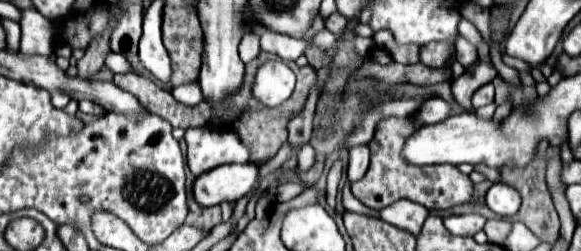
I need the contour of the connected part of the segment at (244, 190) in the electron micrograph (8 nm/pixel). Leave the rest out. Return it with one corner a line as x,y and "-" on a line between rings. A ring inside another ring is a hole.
253,163
219,165
193,181
193,199
201,207
219,205
223,201
233,203
253,189
257,171

